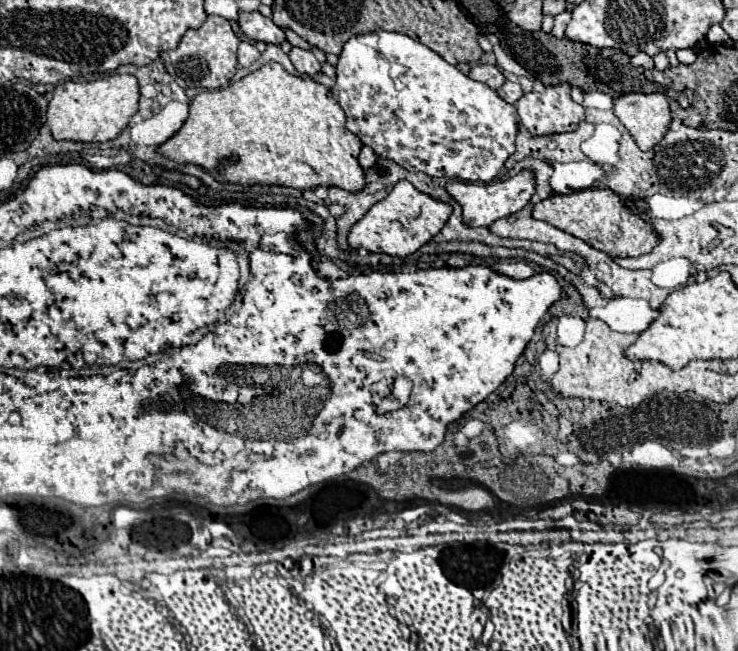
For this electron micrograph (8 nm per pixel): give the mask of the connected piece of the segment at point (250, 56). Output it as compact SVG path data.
M240 42L238 46L238 64L240 66L250 66L258 56L260 52L252 42Z

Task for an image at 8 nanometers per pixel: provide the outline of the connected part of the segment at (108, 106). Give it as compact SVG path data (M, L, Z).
M112 74L90 82L60 82L48 104L46 124L52 128L56 140L82 140L82 142L108 142L114 140L138 112L140 88L132 74Z

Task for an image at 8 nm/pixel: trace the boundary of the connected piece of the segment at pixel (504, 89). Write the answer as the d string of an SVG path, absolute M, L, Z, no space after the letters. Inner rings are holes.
M506 80L500 88L498 88L498 94L506 100L506 102L510 102L510 104L514 104L524 92L522 92L522 88L520 88L520 84L518 82L512 82L512 80Z

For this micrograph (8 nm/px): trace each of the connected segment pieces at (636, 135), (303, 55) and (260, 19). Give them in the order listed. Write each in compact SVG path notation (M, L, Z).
M660 92L622 94L614 100L614 114L644 152L664 138L672 120L668 96Z
M292 48L288 56L290 56L294 68L296 68L300 74L314 76L314 74L320 72L320 62L316 60L316 56L314 56L310 50L304 50L304 48Z
M240 12L238 24L242 32L258 42L268 42L268 44L282 44L284 42L284 30L278 28L268 16L262 16L260 12Z

